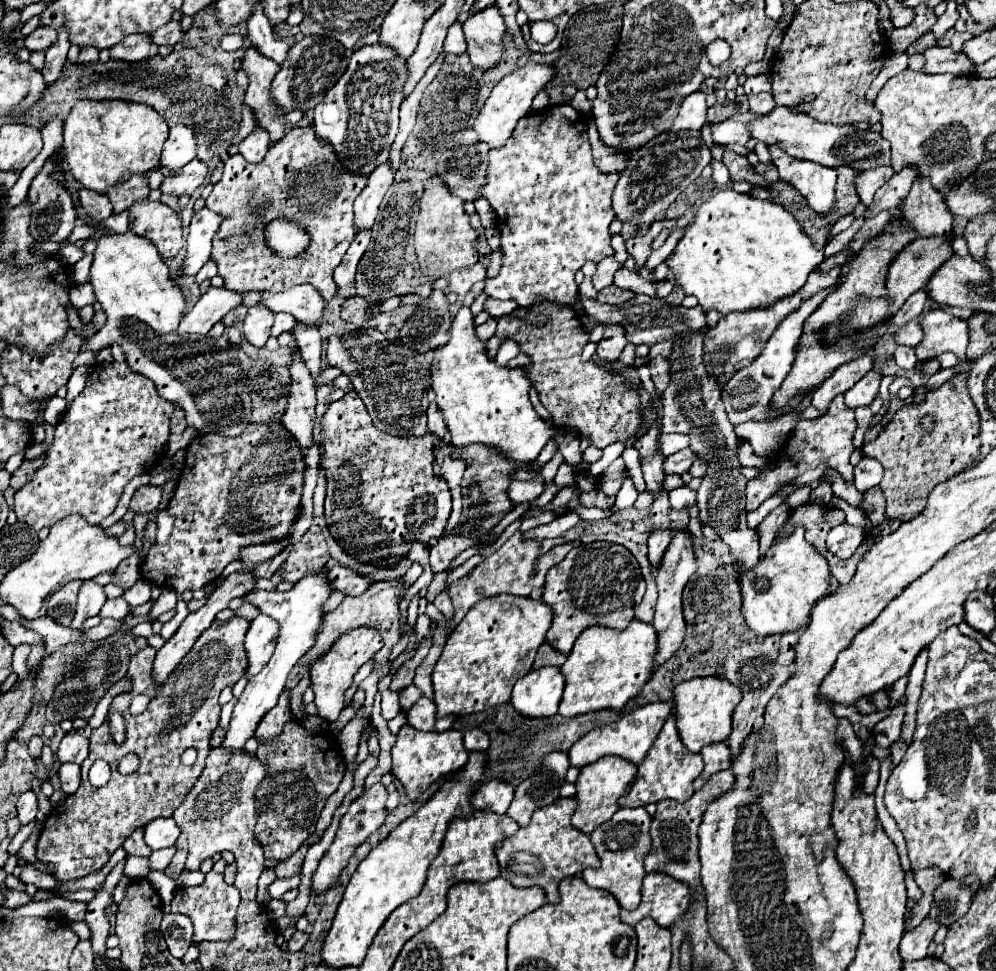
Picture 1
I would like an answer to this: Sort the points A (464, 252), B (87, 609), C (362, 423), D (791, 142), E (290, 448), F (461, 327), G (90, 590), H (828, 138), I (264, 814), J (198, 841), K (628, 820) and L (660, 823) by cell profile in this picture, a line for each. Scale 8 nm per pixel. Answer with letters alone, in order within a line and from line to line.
A
B G
C
D H
E
F
I
J
K
L

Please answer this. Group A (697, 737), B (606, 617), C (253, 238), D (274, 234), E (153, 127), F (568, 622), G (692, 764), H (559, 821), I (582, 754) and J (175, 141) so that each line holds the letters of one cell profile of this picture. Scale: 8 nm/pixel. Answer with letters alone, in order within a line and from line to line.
A
B F
C
D
E
G
H
I
J

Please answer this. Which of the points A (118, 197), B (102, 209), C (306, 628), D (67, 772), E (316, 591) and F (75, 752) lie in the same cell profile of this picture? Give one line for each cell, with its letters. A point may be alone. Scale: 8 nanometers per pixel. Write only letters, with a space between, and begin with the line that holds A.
A
B
C E
D
F

